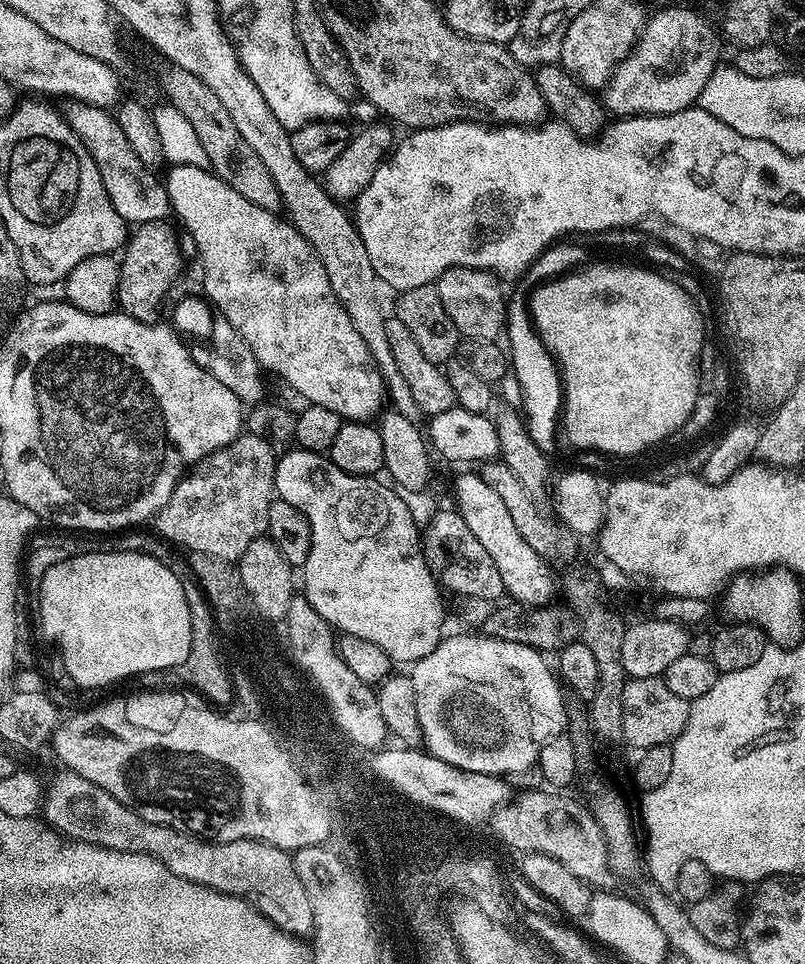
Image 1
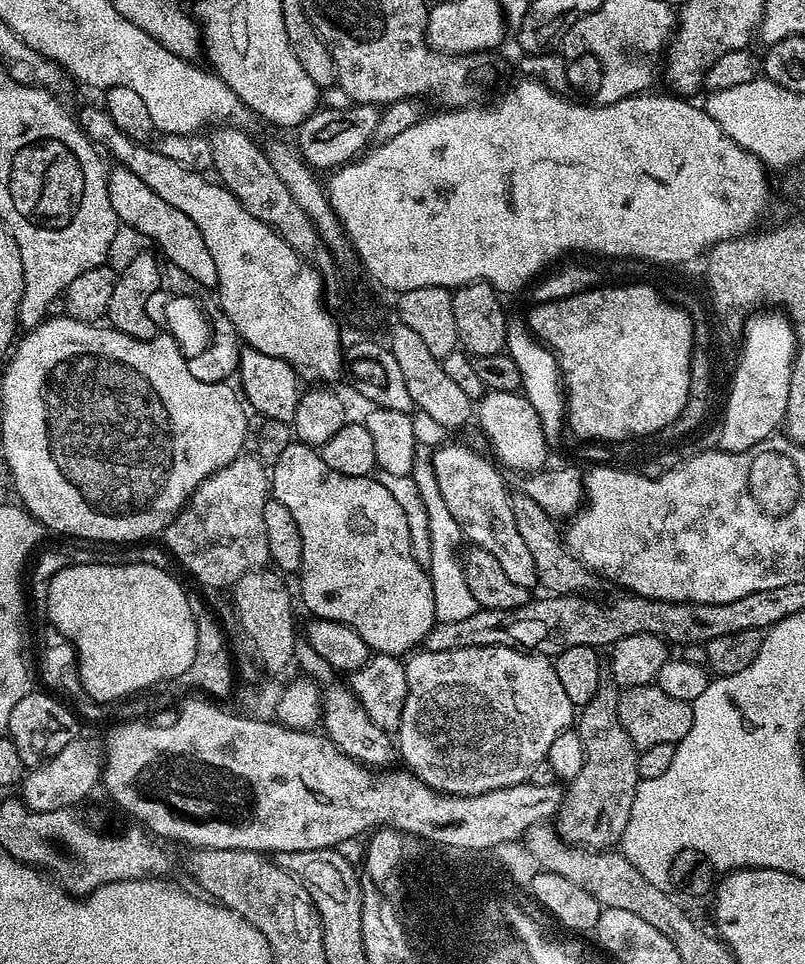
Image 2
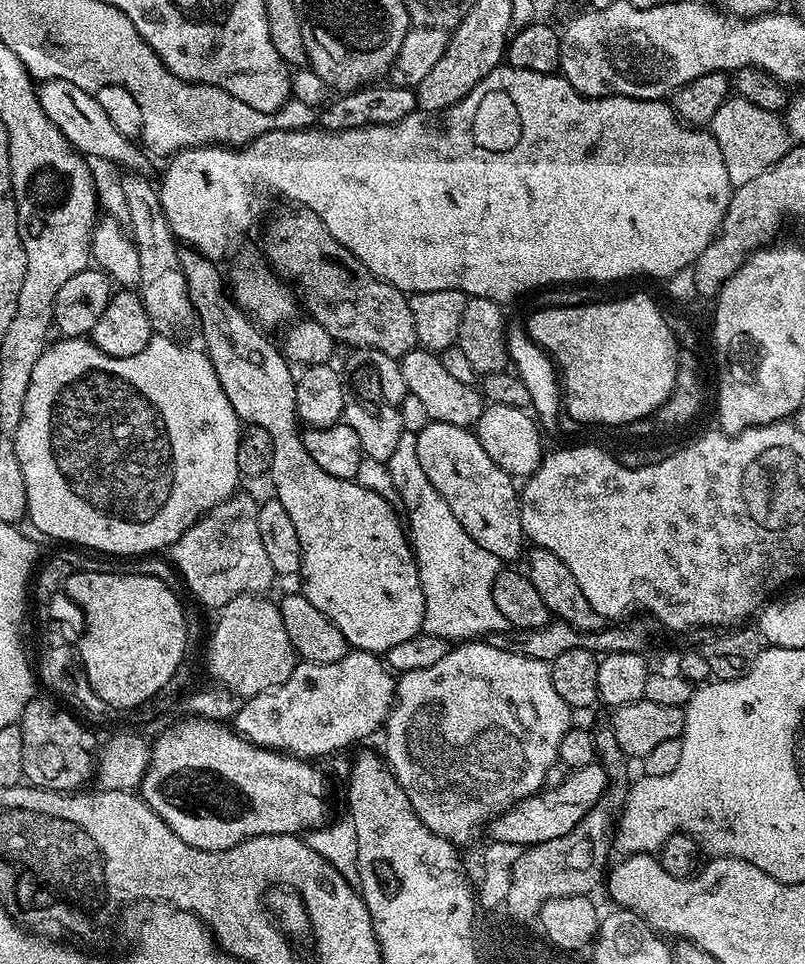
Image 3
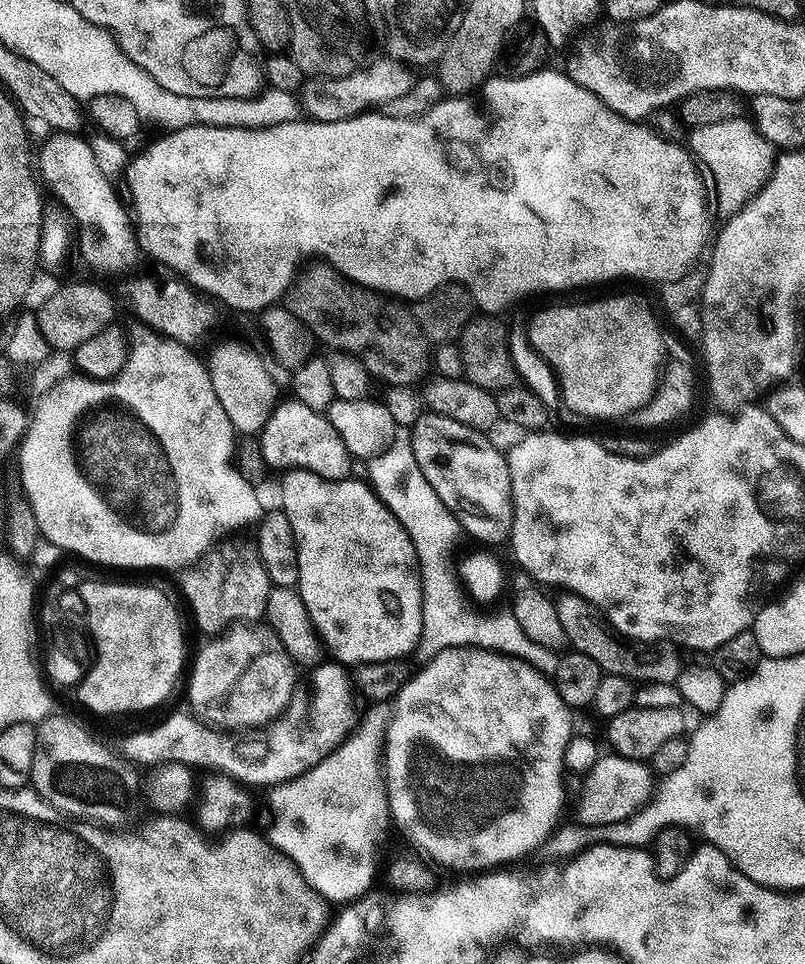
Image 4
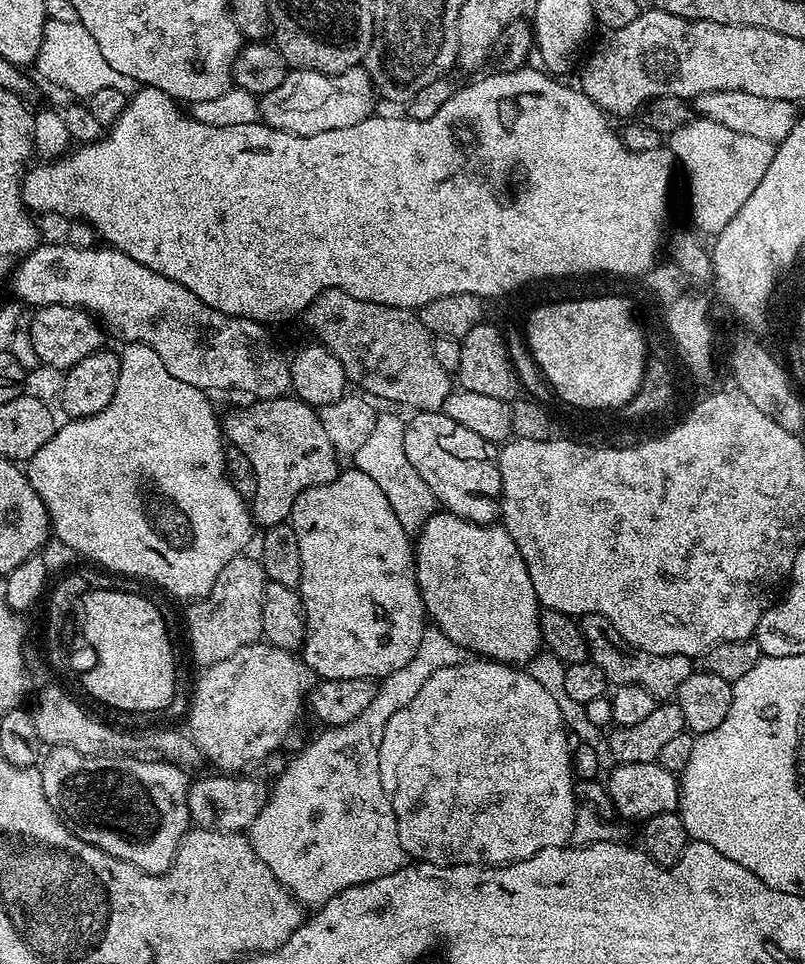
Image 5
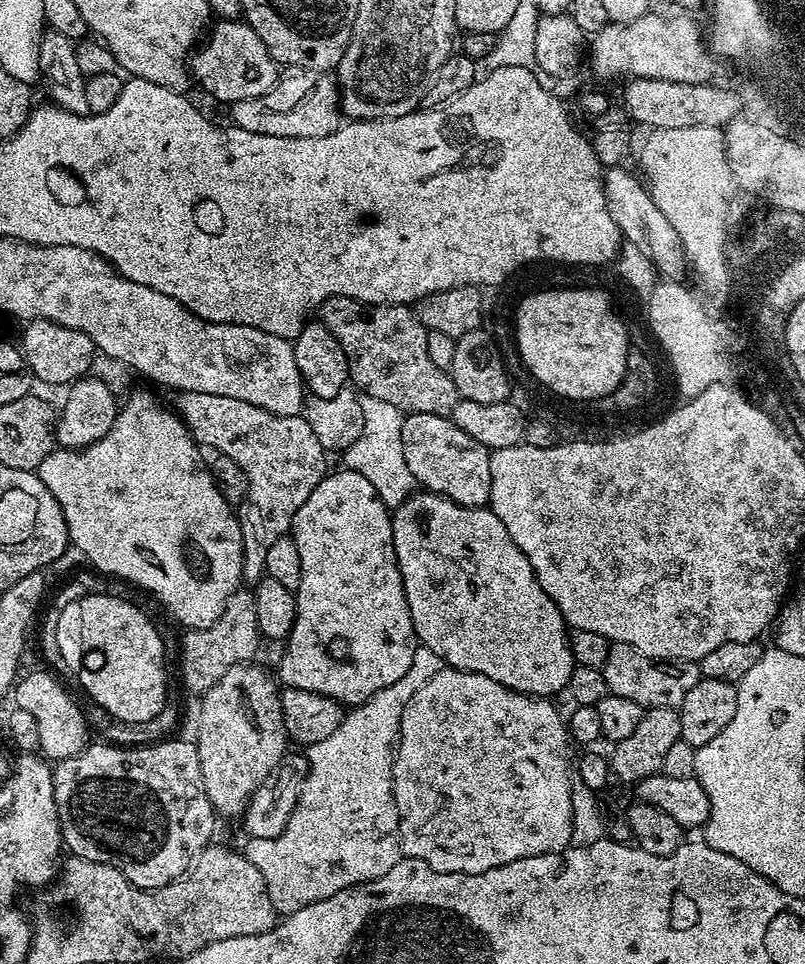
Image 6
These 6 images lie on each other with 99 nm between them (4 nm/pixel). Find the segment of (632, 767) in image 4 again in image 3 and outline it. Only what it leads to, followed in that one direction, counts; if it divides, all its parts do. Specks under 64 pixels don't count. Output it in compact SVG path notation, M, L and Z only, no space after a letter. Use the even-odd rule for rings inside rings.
M593 762L584 768L567 773L561 784L545 787L532 796L521 800L519 804L499 813L492 824L491 839L498 843L514 843L523 846L550 842L550 838L560 838L574 830L578 822L591 808L601 803L604 791L608 788L609 773L603 764Z

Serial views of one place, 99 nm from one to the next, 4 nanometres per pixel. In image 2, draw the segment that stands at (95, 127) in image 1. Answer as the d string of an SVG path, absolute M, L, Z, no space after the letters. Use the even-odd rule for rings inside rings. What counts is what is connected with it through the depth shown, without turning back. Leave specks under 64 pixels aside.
M123 166L113 169L108 172L108 193L110 206L114 206L114 214L120 219L121 225L128 227L129 224L142 235L149 236L164 251L163 259L168 259L178 271L185 272L194 283L215 285L214 258L210 250L206 250L206 242L198 226L194 226L194 222L190 222L190 218L186 218L182 210L158 198L158 194L154 194L154 190L150 190L150 186L146 186L146 182L138 178L138 174Z

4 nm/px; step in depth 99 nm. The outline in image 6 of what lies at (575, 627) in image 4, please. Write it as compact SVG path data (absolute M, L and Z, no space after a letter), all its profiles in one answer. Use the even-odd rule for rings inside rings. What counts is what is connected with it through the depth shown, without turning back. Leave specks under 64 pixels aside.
M615 642L608 645L606 662L602 671L611 695L630 698L630 702L638 702L645 710L649 708L679 709L686 694L702 678L697 661L681 660L676 663L652 660L646 654L634 650L634 646Z

